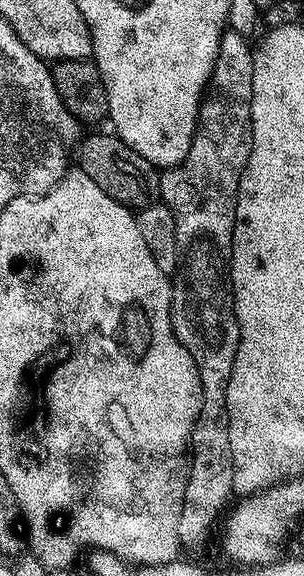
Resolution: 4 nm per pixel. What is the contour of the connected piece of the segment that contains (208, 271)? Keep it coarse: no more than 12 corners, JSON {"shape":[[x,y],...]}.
{"shape":[[223,32],[198,128],[158,181],[176,222],[170,331],[206,405],[183,549],[231,503],[230,259],[256,52]]}

